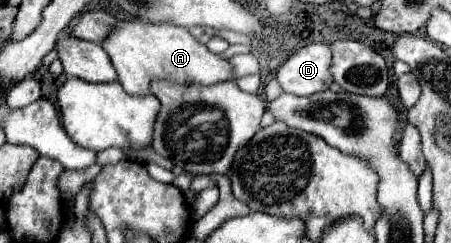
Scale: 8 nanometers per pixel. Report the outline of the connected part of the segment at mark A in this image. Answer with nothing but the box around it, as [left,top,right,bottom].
[103,22,233,96]

